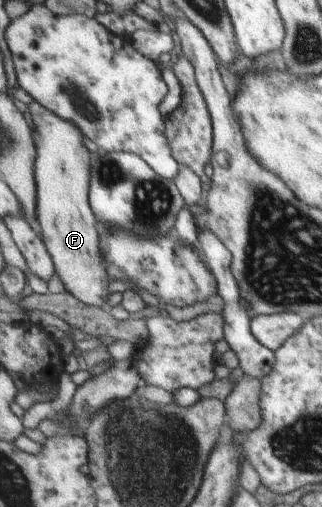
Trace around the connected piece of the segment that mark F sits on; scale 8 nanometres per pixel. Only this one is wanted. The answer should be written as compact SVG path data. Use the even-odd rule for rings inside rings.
M33 99L27 104L28 111L32 116L33 123L37 125L37 132L41 142L37 147L36 157L36 180L38 183L37 215L36 218L42 229L42 238L46 243L49 253L54 259L56 273L63 282L64 288L71 296L91 307L105 307L109 303L109 287L111 281L105 254L103 241L100 239L97 229L97 217L91 211L90 189L91 189L91 159L93 155L83 147L84 133L69 120L61 119L56 113L48 110L44 105Z

